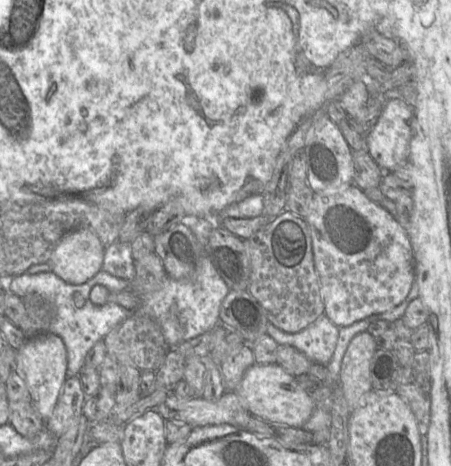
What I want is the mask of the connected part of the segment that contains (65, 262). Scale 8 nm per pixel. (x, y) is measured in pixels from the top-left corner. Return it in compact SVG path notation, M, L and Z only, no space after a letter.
M72 229L54 248L50 258L51 271L67 283L83 284L102 270L105 248L92 230Z

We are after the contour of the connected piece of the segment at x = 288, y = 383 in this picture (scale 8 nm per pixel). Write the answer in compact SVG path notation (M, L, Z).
M254 363L244 374L235 392L251 415L272 423L301 428L315 411L317 404L297 382L278 364Z

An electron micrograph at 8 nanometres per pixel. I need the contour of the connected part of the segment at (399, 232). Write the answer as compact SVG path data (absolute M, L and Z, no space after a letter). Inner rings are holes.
M355 183L345 185L337 189L314 193L314 198L309 208L308 214L303 219L307 222L312 237L314 265L320 280L325 315L334 325L339 328L345 327L357 321L363 320L371 315L390 311L396 306L400 305L407 298L415 281L414 251L407 231L384 207L370 200L365 195L364 191L360 189Z

